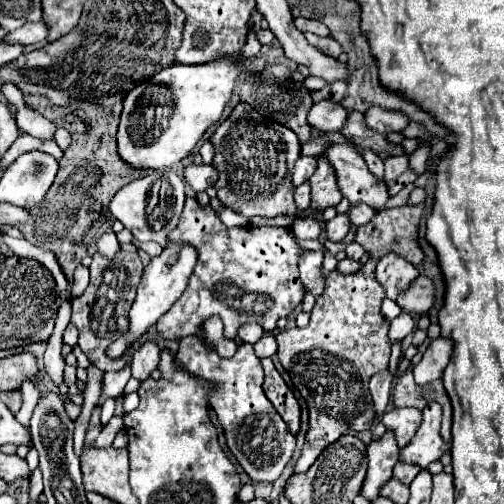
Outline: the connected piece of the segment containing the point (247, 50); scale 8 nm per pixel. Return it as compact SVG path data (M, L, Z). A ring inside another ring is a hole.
M251 31L249 33L249 37L247 37L247 43L245 43L245 47L241 49L241 57L243 59L249 59L249 57L255 57L255 55L259 55L259 51L261 51L261 43L257 41L257 35Z

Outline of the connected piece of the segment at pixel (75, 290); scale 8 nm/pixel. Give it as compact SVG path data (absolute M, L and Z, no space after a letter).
M79 265L75 269L73 283L71 283L71 297L73 295L81 295L81 291L85 291L87 285L89 285L89 269L85 265Z

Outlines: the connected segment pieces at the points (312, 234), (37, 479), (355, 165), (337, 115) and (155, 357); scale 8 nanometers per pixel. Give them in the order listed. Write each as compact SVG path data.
M305 217L301 221L293 221L289 229L297 239L319 239L323 233L323 223L315 217Z
M37 467L37 469L31 473L31 489L29 489L31 503L37 501L37 497L41 495L41 491L43 491L43 475L41 475L41 469Z
M335 143L325 149L323 155L337 171L343 197L347 197L353 205L367 203L377 211L385 209L385 203L391 199L387 183L385 179L377 179L371 175L371 171L363 163L361 153L357 153L351 145Z
M323 99L311 107L307 121L311 127L315 127L323 133L341 131L347 115L349 115L349 111L341 103L333 101L333 99Z
M145 341L131 359L131 369L133 369L133 377L137 379L147 379L151 375L151 371L157 369L159 365L159 345L155 341Z

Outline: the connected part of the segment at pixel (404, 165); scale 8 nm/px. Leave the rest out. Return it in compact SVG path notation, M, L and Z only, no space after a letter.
M401 155L401 157L387 157L385 159L385 179L397 179L399 175L403 175L403 171L409 169L409 155Z

